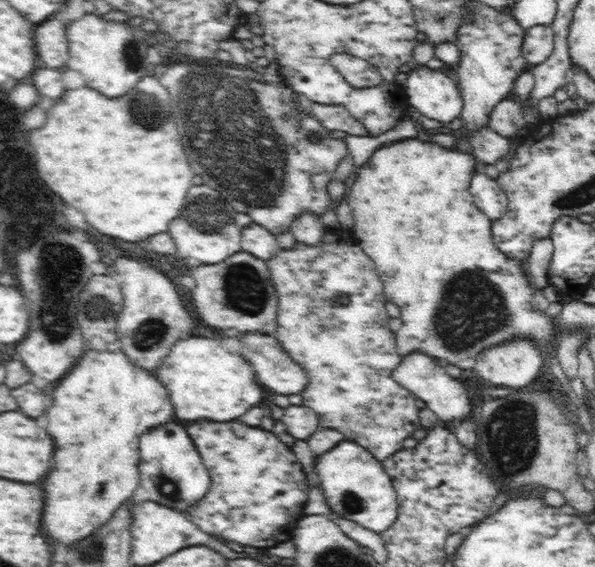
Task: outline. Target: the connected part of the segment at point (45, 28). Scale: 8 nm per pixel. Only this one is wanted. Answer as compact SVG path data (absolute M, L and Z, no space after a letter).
M51 17L36 27L38 31L34 31L38 61L42 61L46 67L60 67L67 64L69 45L65 25L65 20Z

